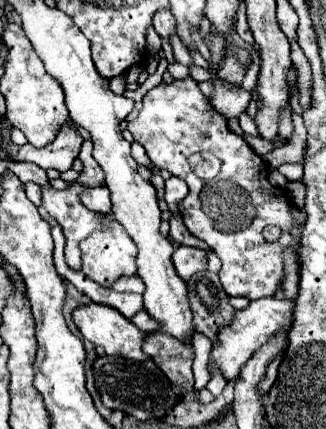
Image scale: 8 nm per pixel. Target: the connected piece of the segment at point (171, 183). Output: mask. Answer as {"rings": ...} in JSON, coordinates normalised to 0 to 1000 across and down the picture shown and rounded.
{"rings":[[[528,410],[509,420],[509,448],[503,448],[503,466],[515,471],[521,490],[540,494],[546,490],[546,471],[577,452],[577,434],[564,420]]]}

